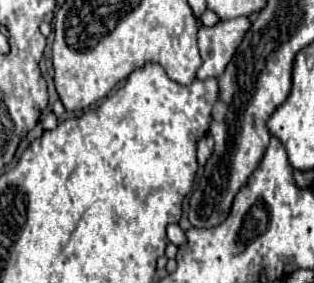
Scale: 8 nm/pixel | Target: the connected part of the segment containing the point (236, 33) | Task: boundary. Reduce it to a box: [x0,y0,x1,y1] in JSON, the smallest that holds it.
[197,16,249,80]

